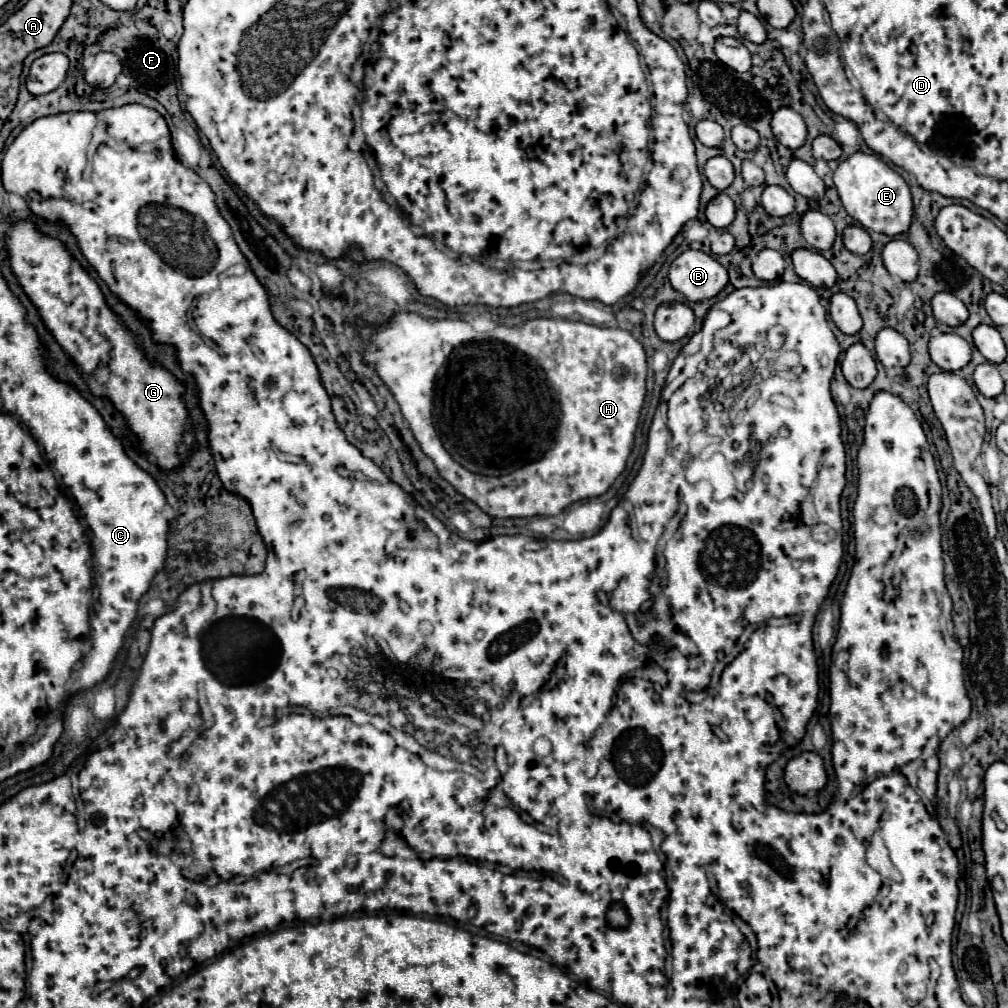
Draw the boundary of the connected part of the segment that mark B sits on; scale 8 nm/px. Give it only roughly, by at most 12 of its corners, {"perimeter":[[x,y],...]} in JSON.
{"perimeter":[[686,250],[668,272],[690,302],[716,296],[728,272],[710,254]]}

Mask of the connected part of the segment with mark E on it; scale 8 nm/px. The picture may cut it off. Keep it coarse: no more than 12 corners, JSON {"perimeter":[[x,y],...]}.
{"perimeter":[[876,154],[838,164],[834,186],[864,228],[896,236],[910,188]]}

